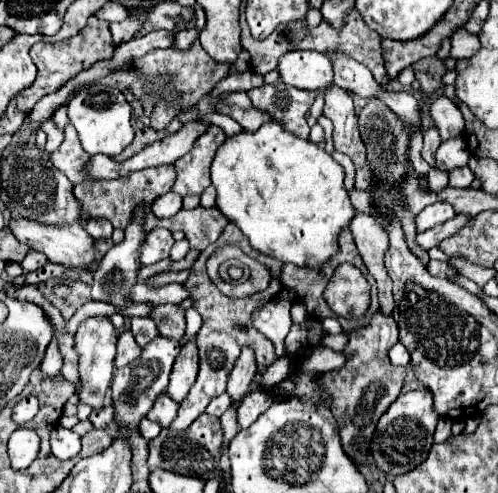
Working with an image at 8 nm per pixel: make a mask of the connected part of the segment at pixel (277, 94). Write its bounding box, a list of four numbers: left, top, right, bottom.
[248,82,316,138]

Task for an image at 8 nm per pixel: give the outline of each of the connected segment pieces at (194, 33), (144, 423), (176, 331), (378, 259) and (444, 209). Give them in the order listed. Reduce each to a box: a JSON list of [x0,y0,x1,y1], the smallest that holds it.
[[174,28,198,50],[138,418,162,440],[150,304,186,340],[348,212,394,314],[416,202,456,232]]

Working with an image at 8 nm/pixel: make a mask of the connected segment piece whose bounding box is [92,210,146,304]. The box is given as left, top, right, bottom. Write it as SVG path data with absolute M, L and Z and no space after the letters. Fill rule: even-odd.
M136 210L136 218L130 222L124 242L108 250L108 254L98 262L92 284L92 300L118 304L118 296L126 296L126 290L132 290L136 284L136 274L140 268L136 254L140 242L146 238L140 226L140 218L142 210Z

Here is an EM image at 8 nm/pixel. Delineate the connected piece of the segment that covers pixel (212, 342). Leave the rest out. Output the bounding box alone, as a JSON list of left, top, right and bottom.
[170,222,282,430]

